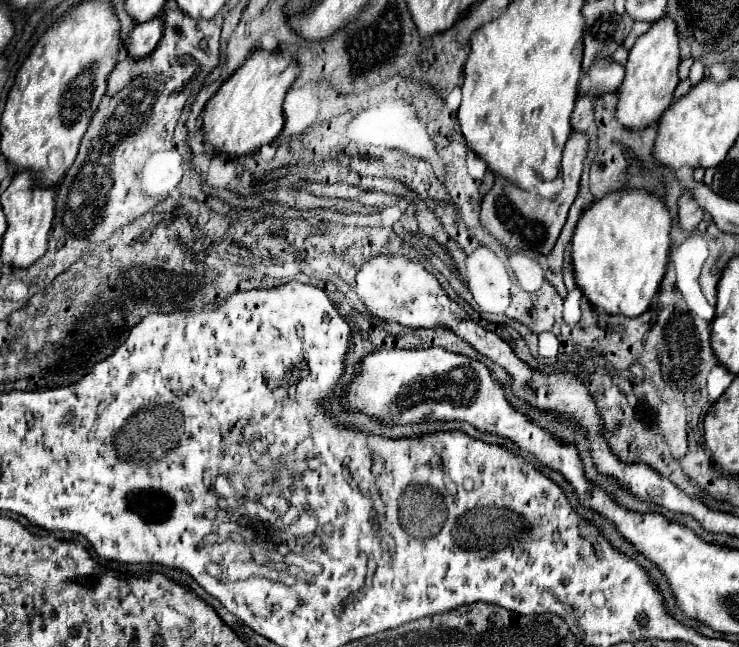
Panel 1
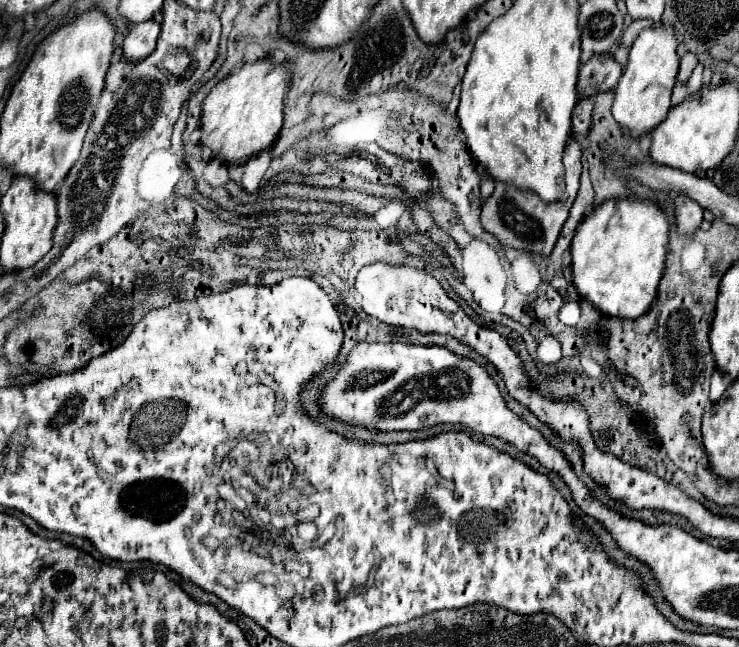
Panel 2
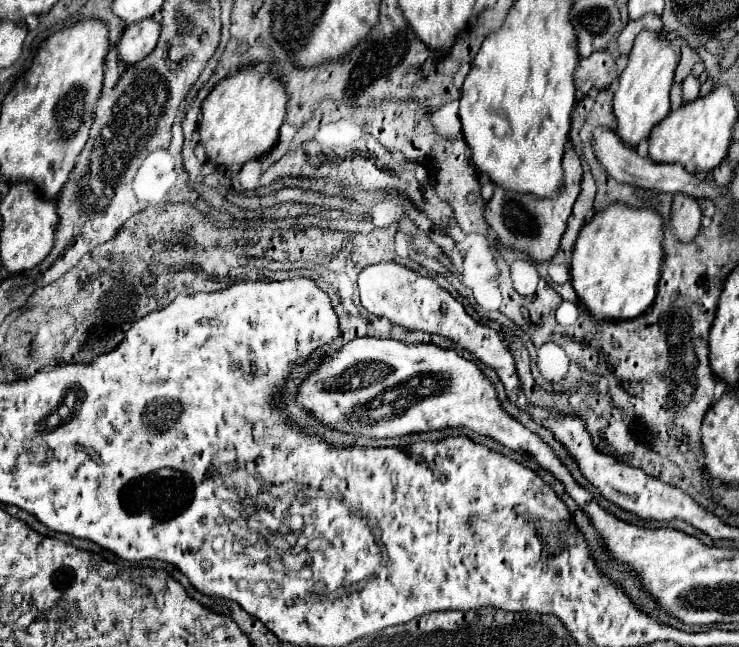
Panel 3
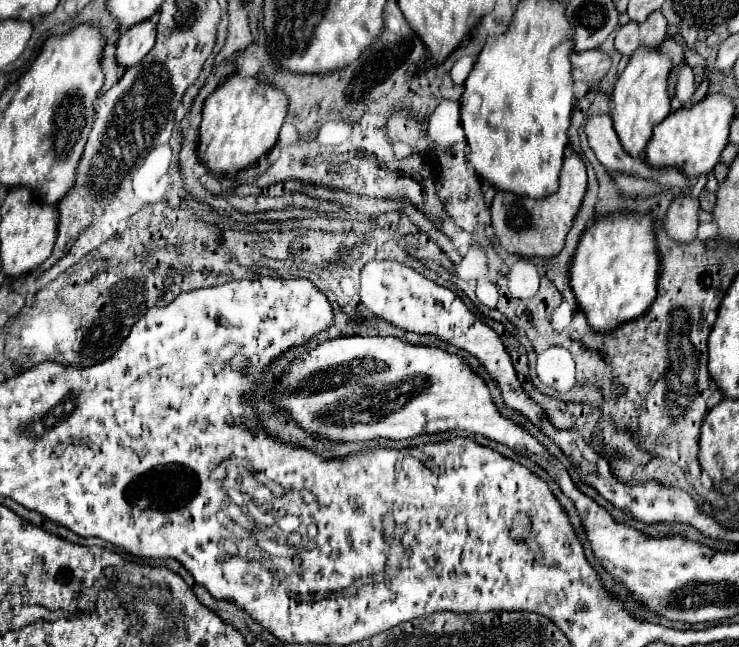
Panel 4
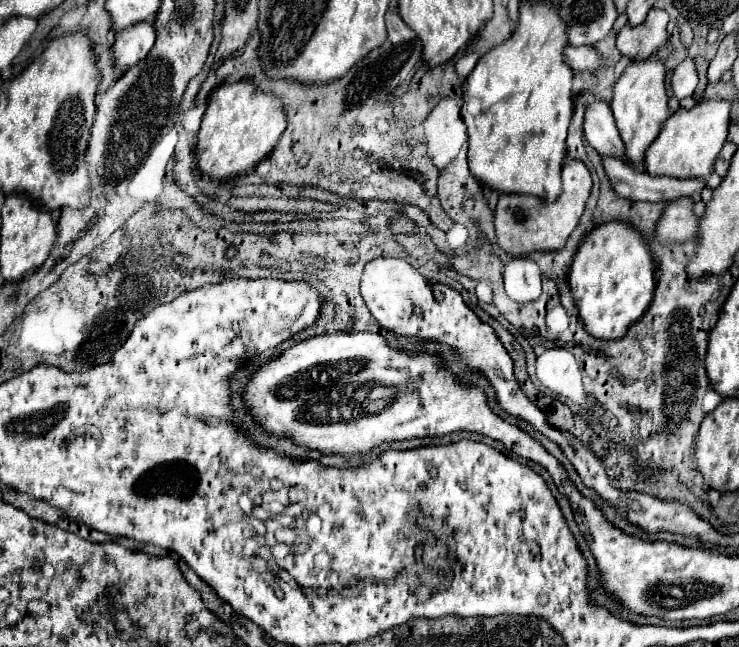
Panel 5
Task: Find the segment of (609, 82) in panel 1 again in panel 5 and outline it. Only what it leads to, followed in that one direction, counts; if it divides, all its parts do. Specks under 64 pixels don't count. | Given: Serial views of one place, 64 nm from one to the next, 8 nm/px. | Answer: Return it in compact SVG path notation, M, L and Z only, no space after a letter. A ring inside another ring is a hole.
M566 44L564 46L564 56L566 56L566 62L574 70L590 70L592 72L592 70L596 70L602 64L600 54L592 46L588 46L588 48L578 46L578 48L574 48L574 46Z

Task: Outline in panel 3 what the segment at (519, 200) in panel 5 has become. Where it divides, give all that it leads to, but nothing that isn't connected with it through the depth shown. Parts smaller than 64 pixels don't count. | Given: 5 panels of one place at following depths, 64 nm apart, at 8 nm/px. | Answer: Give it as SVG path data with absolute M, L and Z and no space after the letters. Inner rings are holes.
M568 148L562 160L564 166L564 190L562 196L556 196L552 200L542 200L534 198L530 194L514 194L504 188L496 188L492 200L486 206L486 222L490 228L498 234L500 242L506 248L518 250L528 254L536 262L546 262L552 260L554 254L560 248L560 238L568 226L568 216L572 214L572 206L580 194L580 182L582 182L582 164L580 156L576 154L574 148Z

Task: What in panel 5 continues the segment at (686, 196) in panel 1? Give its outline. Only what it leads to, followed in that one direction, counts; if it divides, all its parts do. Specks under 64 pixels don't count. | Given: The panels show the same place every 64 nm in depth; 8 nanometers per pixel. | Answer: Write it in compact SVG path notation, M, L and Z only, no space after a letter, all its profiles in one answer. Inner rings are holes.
M676 198L670 200L664 208L664 214L656 222L656 238L662 244L672 242L688 242L696 238L698 218L692 210L692 198Z

